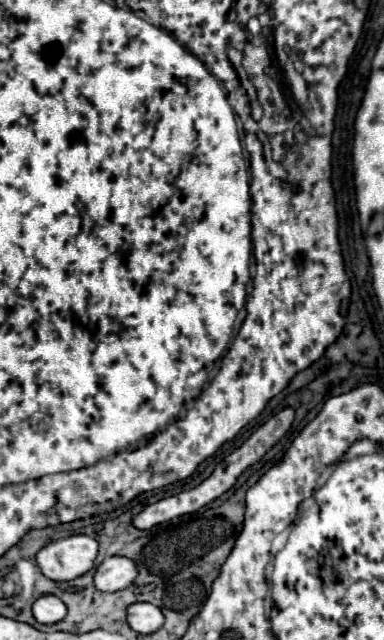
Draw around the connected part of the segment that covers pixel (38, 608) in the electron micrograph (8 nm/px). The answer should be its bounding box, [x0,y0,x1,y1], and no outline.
[32,594,66,624]

